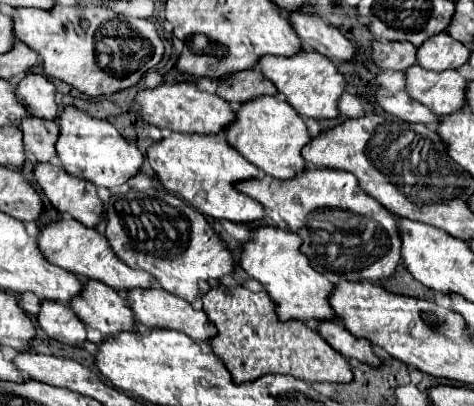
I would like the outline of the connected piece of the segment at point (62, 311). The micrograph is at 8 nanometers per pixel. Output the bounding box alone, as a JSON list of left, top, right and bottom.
[38,301,86,347]

